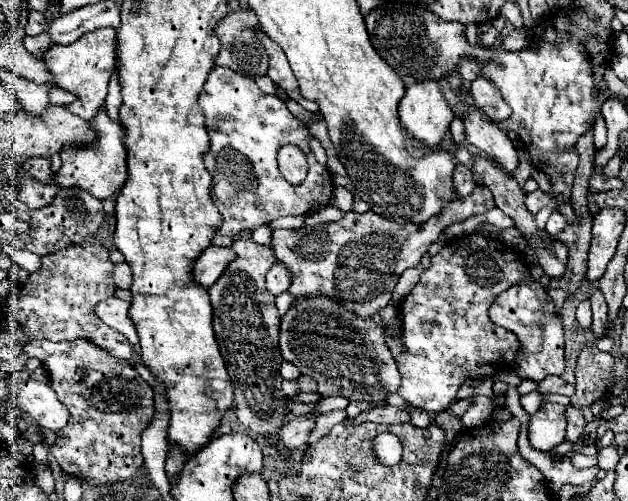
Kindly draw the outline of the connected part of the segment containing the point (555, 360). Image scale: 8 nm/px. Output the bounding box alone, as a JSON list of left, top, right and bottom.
[490,279,564,383]

